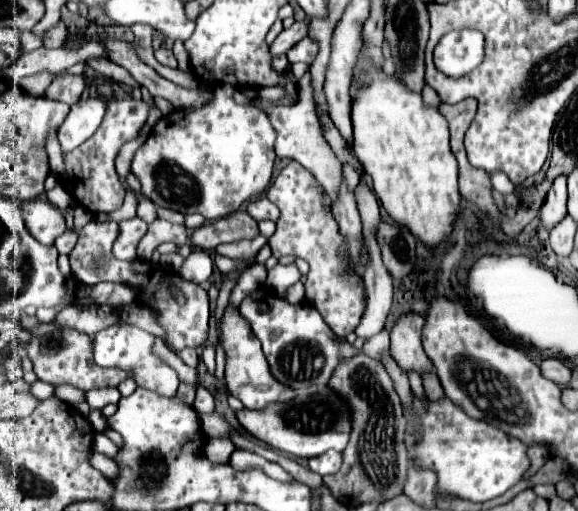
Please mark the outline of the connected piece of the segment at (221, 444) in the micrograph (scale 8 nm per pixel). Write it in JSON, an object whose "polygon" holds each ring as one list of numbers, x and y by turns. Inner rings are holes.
{"polygon":[[207,437,203,443,203,453,205,457,221,457,221,463,229,461,229,455,233,453,235,445,229,439,213,439]]}

